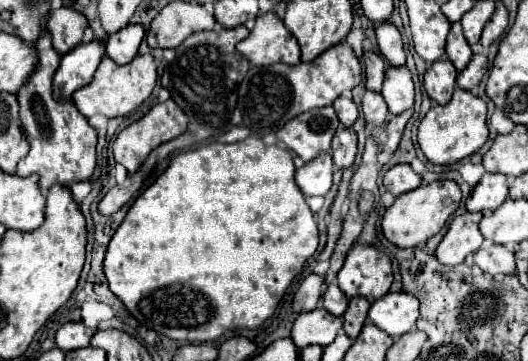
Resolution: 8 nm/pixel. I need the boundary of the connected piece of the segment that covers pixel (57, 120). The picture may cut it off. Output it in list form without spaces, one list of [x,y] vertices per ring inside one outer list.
[[[46,28],[40,30],[38,40],[34,42],[38,54],[38,66],[34,76],[30,76],[24,86],[16,92],[20,104],[20,120],[24,134],[30,144],[26,158],[18,162],[18,176],[40,176],[40,188],[46,192],[52,184],[70,186],[72,182],[90,180],[96,168],[96,130],[88,120],[76,110],[70,98],[54,98],[52,78],[60,64],[60,54],[52,48],[50,34]]]

